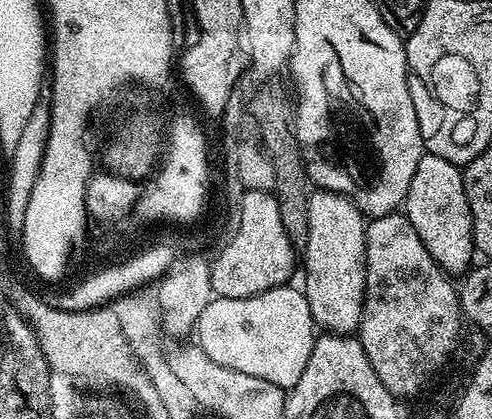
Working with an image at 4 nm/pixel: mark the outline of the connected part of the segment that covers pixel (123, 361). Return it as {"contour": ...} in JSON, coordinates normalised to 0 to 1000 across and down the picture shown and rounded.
{"contour":[[[85,711],[55,716],[49,742],[65,764],[73,764],[79,804],[106,869],[140,893],[169,897],[177,928],[228,916],[232,907],[238,914],[244,897],[264,883],[264,850],[238,754],[217,745],[209,730],[154,745],[130,742]]]}

